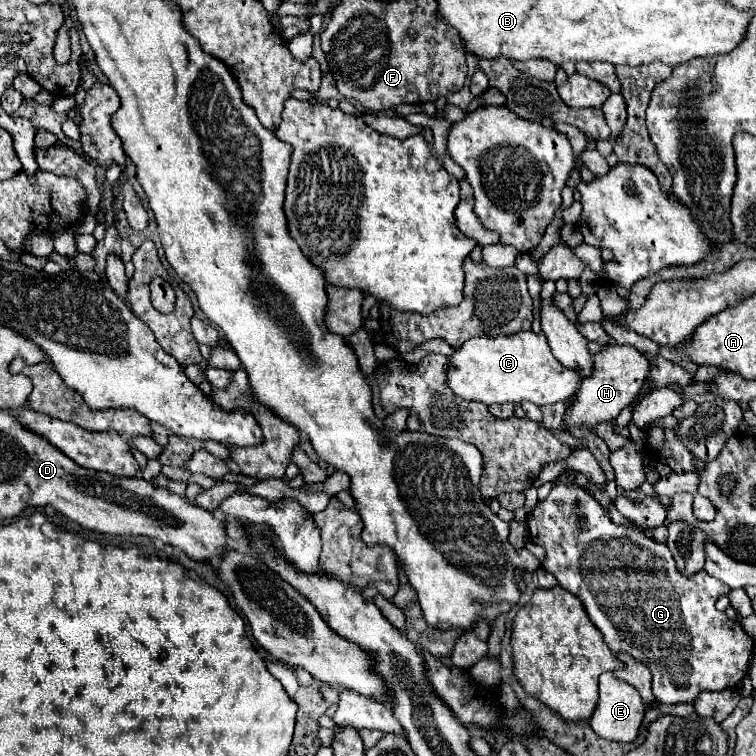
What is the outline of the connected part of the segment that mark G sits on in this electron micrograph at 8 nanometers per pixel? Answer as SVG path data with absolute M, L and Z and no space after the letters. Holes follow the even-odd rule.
M556 485L528 515L528 531L532 543L546 549L544 569L584 603L590 621L600 629L606 645L614 653L630 653L652 671L652 689L658 703L692 703L702 691L736 689L748 675L754 641L738 621L730 621L724 611L714 607L720 595L730 593L730 587L710 577L706 571L690 579L682 577L664 543L646 537L636 527L614 525L586 489L578 485ZM576 507L580 507L580 515L584 515L584 531L580 531L580 523L576 523Z

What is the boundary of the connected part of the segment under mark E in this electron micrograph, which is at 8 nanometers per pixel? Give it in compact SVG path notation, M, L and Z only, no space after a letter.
M602 673L600 675L600 699L590 717L590 727L608 741L628 743L636 739L642 717L644 717L644 701L640 699L640 693L636 691L636 687L616 679L614 673Z

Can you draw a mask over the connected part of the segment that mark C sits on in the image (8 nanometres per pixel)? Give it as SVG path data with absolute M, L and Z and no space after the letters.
M518 331L510 337L474 337L468 339L450 357L448 385L466 401L492 403L522 403L532 401L538 407L558 401L570 401L580 385L582 377L570 367L562 367L554 359L544 333Z

